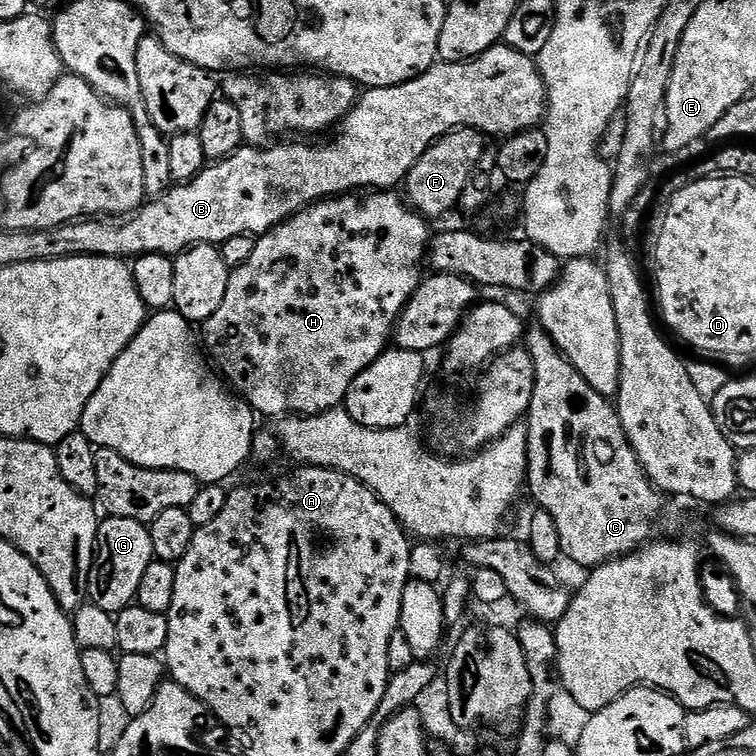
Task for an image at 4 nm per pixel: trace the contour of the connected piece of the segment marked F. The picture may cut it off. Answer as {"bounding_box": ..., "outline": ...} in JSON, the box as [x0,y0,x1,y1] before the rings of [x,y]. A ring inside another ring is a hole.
{"bounding_box":[406,128,486,218],"outline":[[[458,128],[454,132],[447,132],[436,143],[431,144],[422,154],[422,158],[408,172],[406,200],[415,211],[425,218],[444,216],[460,203],[463,187],[476,170],[476,164],[482,158],[486,147],[486,140],[481,133],[472,128]]]}

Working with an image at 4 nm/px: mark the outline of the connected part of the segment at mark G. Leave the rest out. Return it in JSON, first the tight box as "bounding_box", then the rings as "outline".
{"bounding_box":[87,516,153,614],"outline":[[[108,516],[101,519],[100,529],[96,531],[96,555],[92,557],[87,599],[113,614],[133,607],[138,585],[153,559],[148,525],[140,524],[134,518]]]}

